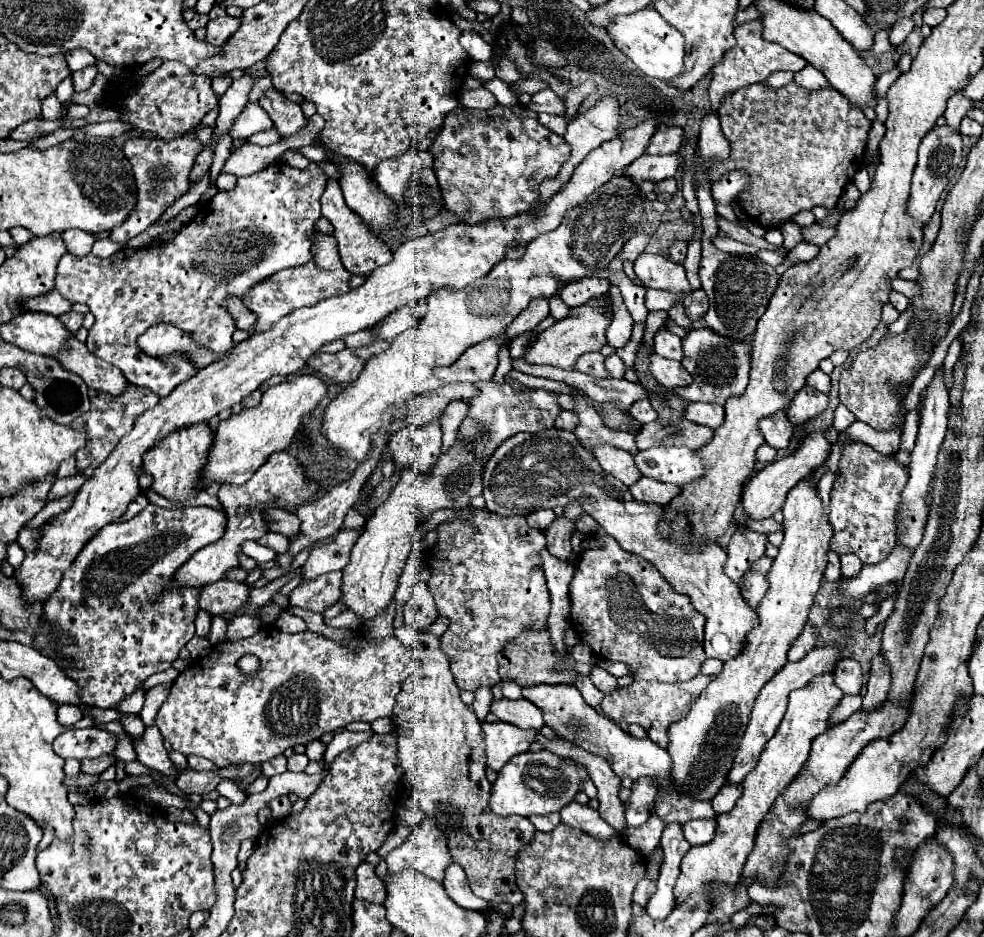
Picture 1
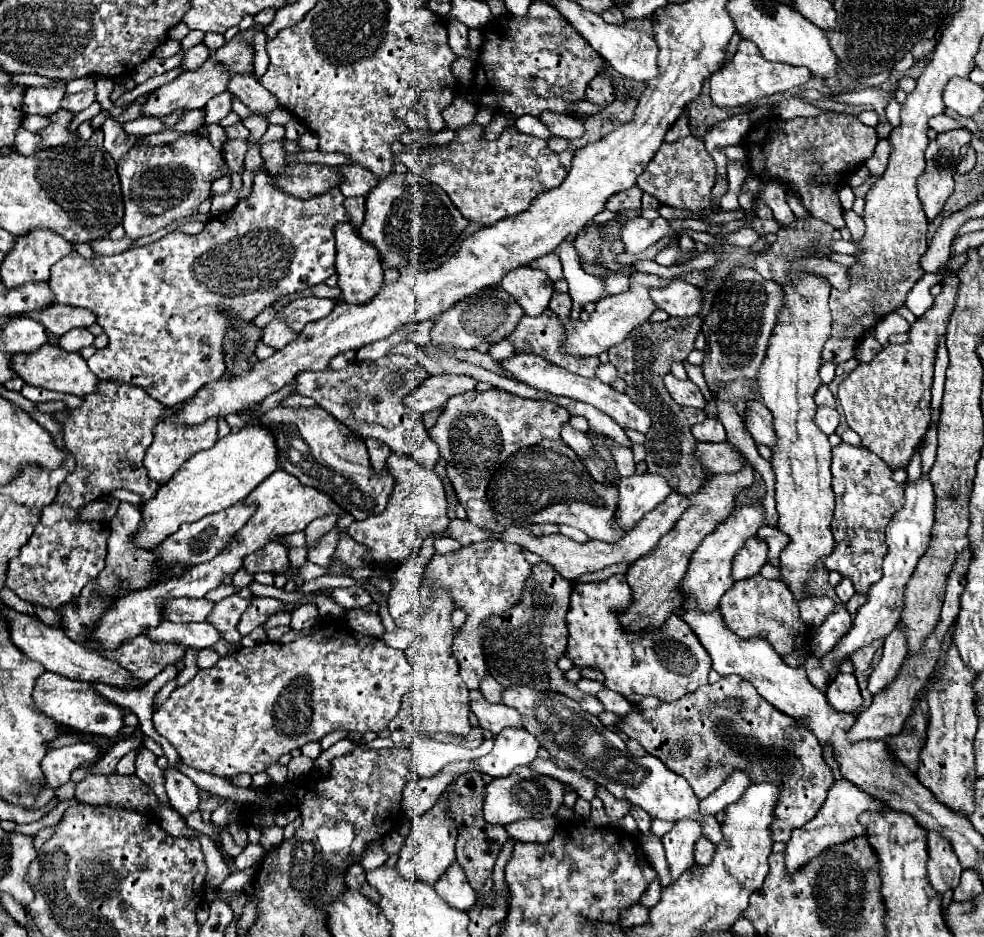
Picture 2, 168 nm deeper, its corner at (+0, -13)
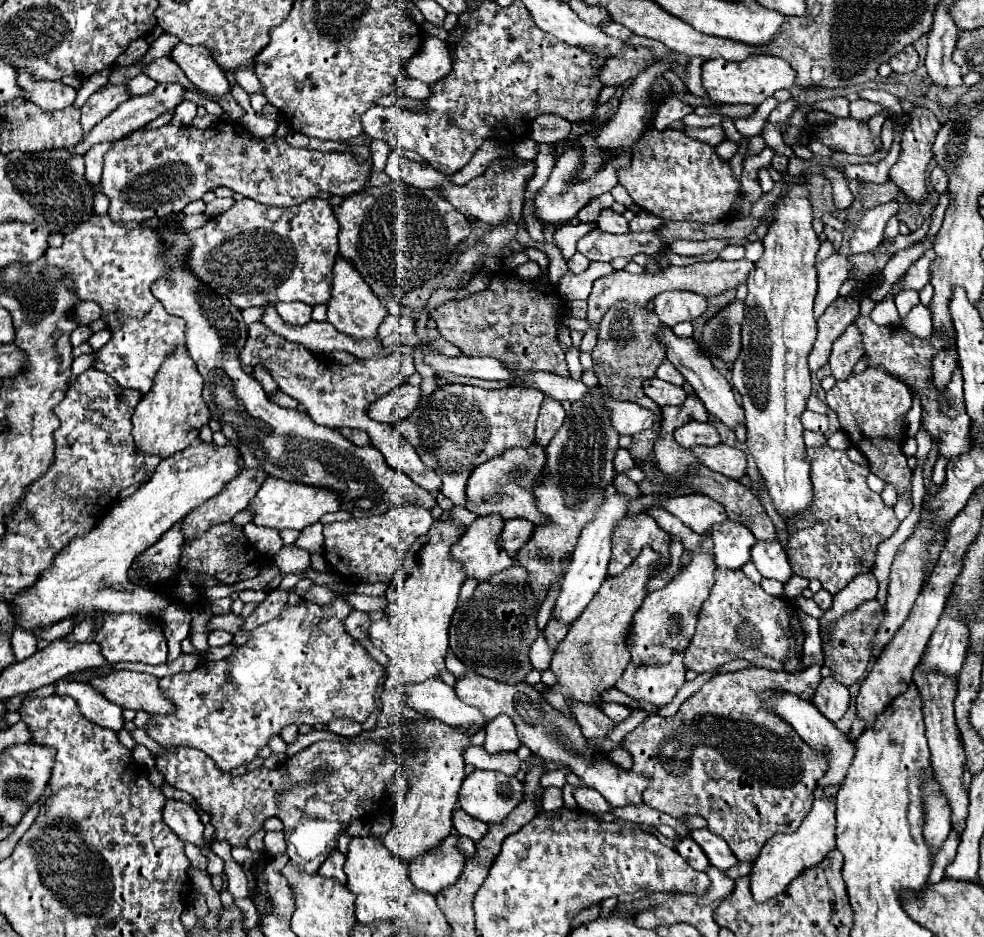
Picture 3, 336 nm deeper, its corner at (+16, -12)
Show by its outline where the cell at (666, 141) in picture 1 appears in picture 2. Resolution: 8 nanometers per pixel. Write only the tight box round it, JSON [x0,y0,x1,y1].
[664,113,690,143]

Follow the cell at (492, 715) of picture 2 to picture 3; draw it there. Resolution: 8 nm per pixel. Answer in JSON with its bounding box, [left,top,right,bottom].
[406,678,488,730]

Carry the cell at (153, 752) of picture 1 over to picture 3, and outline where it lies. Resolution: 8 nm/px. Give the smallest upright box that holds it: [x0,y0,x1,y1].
[162,798,206,846]

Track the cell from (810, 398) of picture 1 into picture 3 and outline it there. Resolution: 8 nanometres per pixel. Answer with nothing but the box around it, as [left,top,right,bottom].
[802,410,828,434]

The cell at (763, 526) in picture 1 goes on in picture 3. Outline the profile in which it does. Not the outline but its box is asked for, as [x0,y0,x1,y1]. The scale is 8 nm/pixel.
[752,540,792,582]

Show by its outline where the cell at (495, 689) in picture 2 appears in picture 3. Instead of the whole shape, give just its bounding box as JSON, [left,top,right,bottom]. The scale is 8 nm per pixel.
[446,654,466,678]

